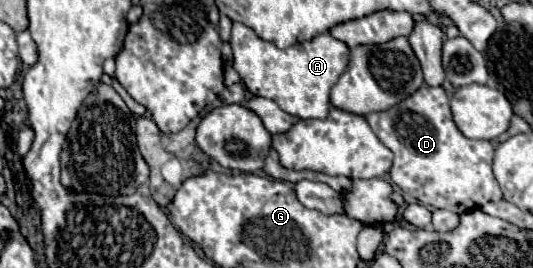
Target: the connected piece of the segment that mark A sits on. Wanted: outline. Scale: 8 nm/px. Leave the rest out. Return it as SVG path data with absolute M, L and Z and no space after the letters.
M235 22L231 30L233 48L233 68L239 72L247 90L255 96L263 96L275 100L281 110L295 118L325 118L331 104L329 104L329 90L345 72L349 48L341 40L333 38L329 32L317 34L311 40L301 44L293 44L285 50L279 50L271 42L265 42L253 34L247 26Z

